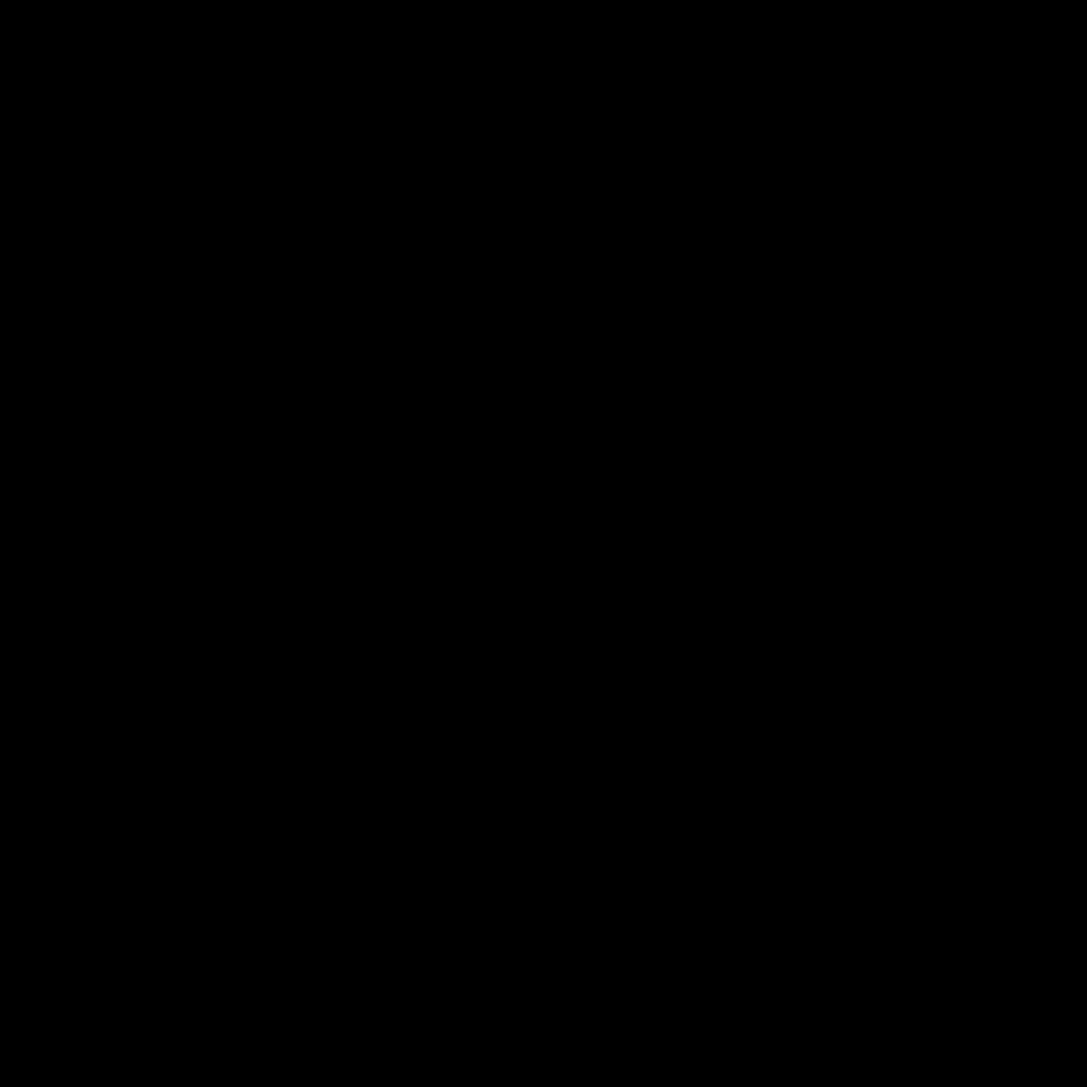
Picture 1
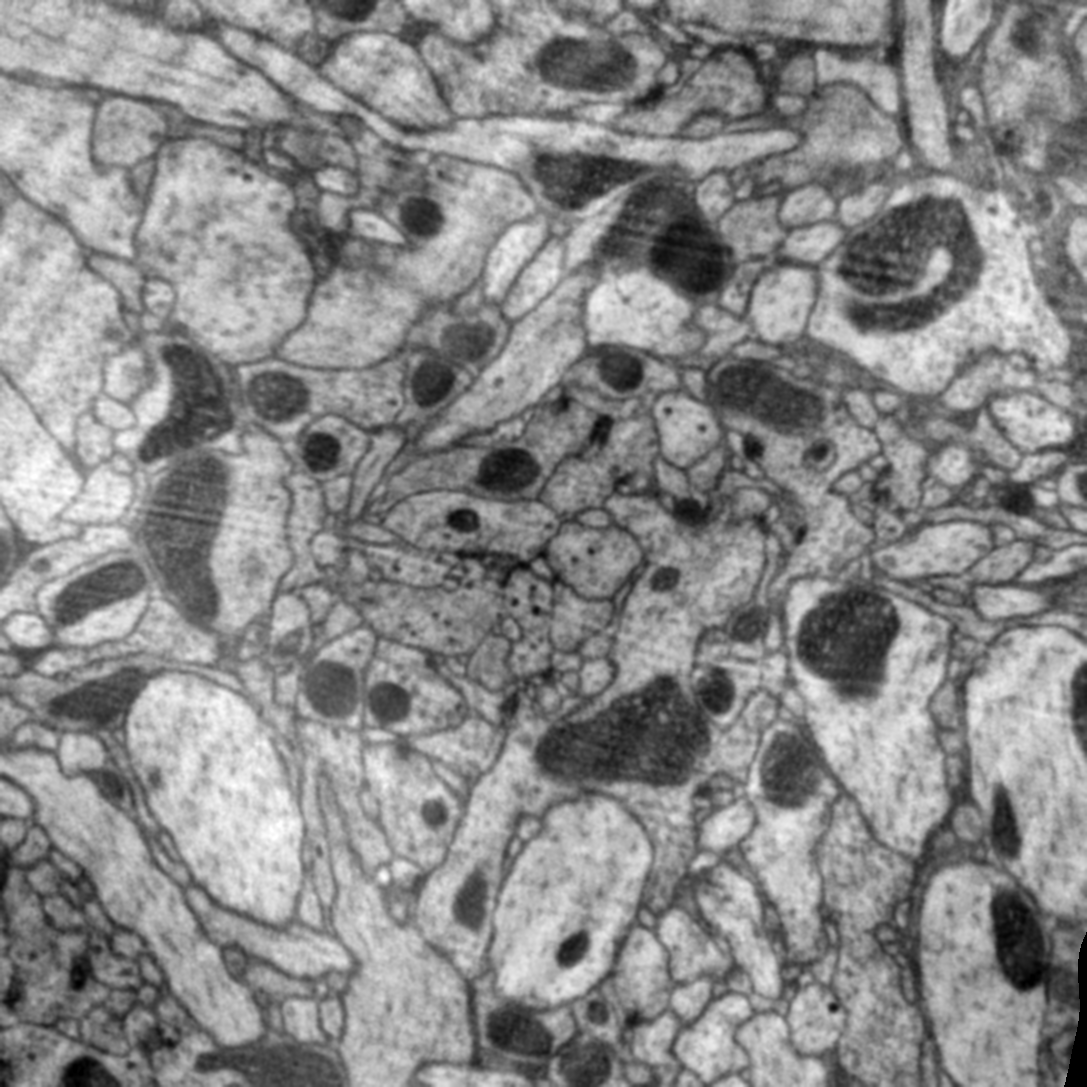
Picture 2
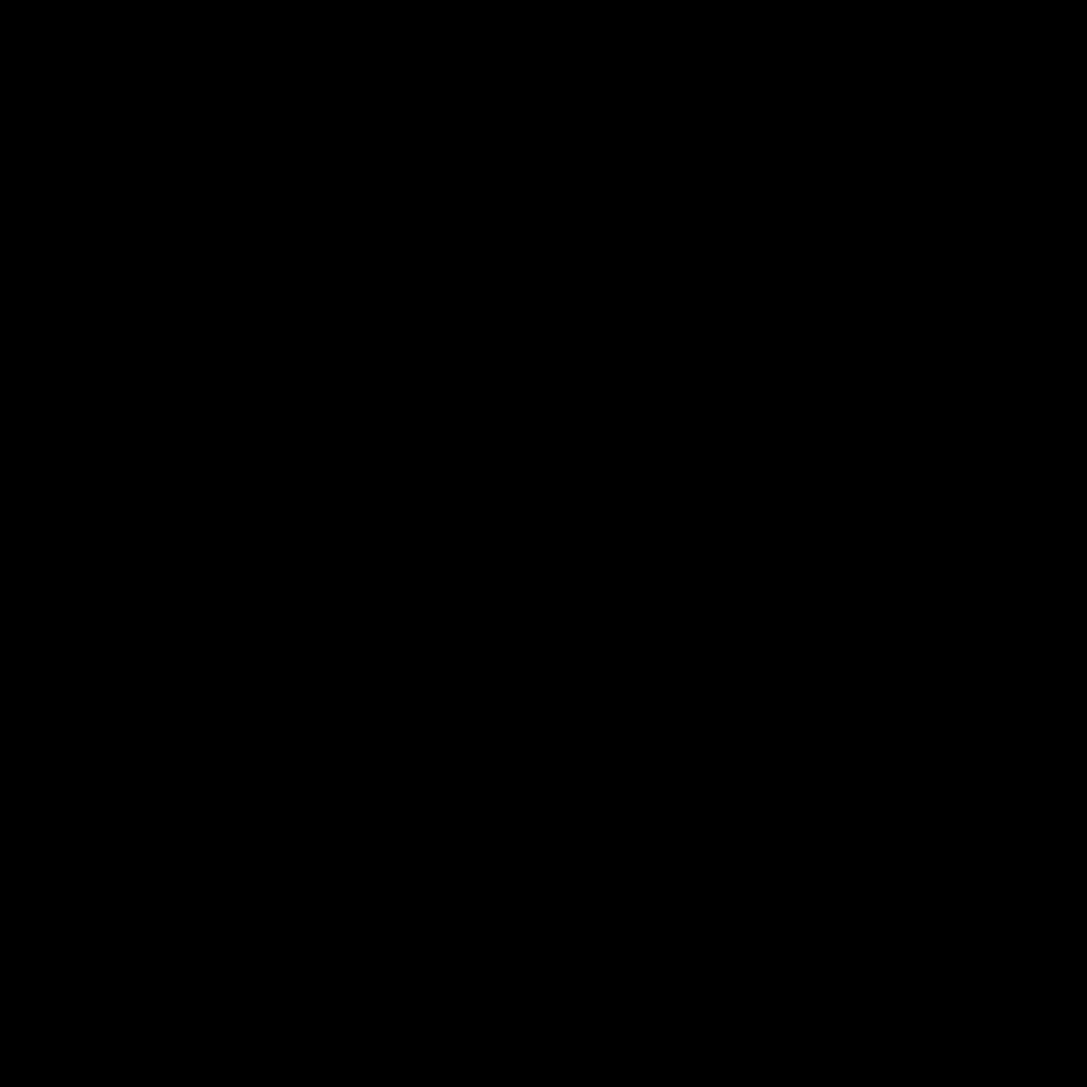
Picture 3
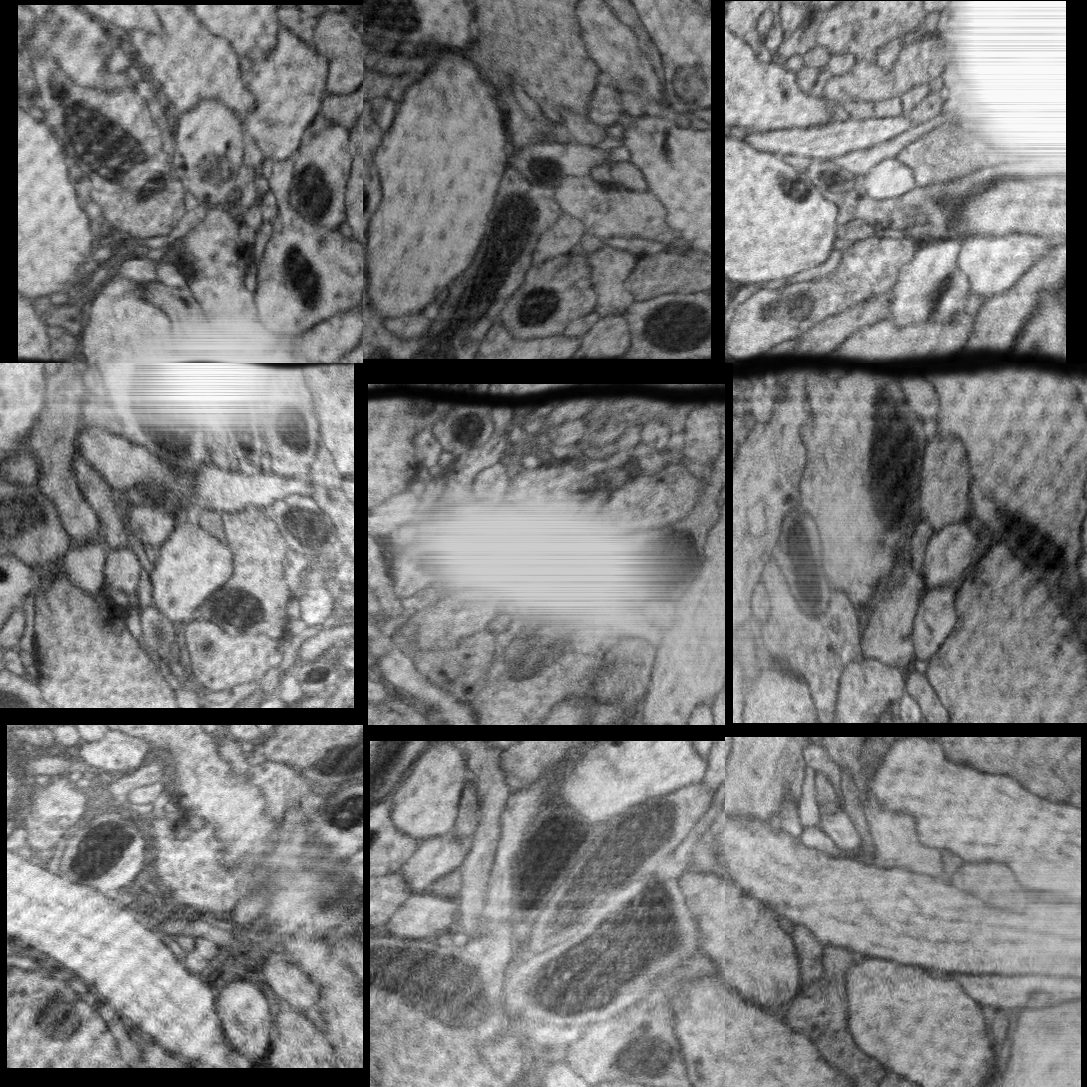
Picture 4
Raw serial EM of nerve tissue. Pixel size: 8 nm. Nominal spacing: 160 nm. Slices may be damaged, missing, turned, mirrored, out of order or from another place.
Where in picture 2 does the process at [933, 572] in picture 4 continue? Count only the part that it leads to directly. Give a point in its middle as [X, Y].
[114, 414]

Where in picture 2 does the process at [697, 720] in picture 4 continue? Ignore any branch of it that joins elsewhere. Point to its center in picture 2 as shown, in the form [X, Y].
[543, 272]

